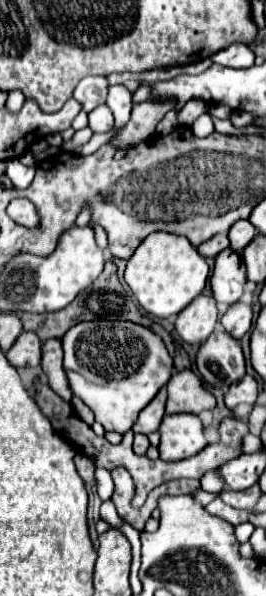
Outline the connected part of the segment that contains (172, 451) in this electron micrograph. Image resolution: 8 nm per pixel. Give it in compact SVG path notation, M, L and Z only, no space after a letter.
M178 413L164 415L160 425L160 459L162 461L182 461L206 447L202 421L198 415Z

